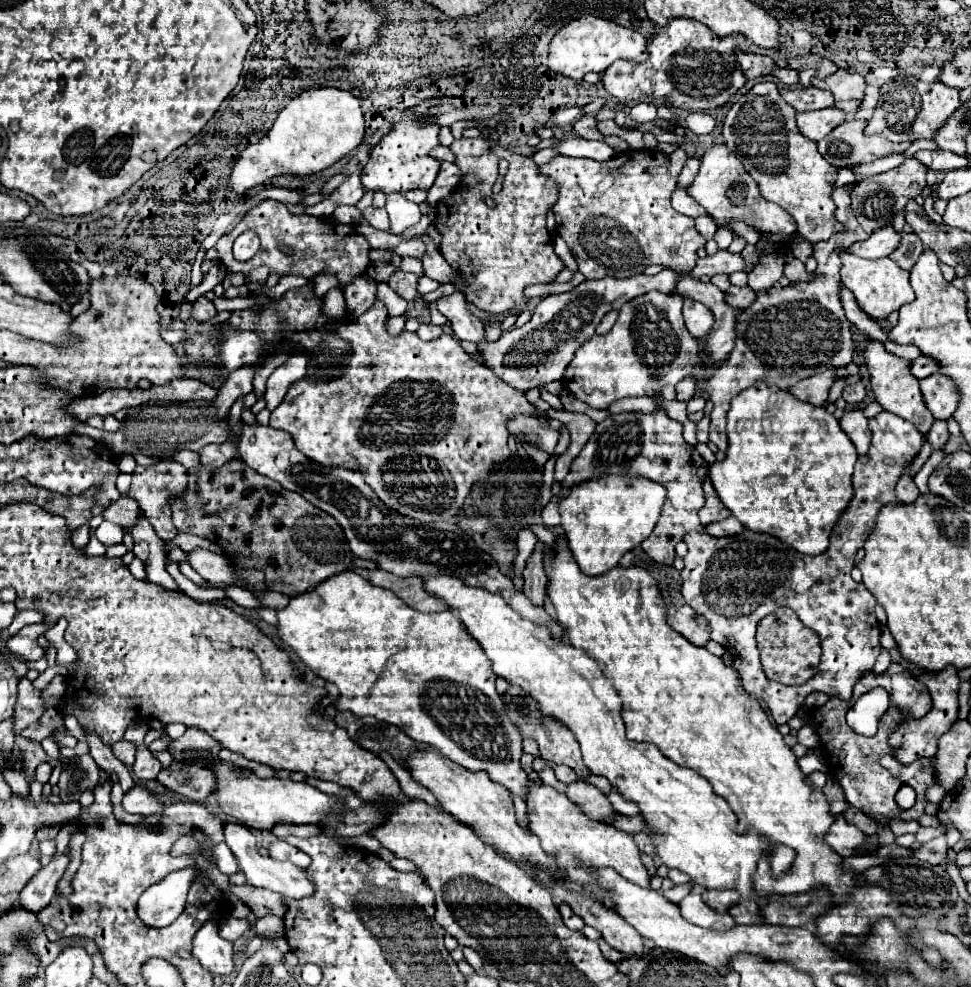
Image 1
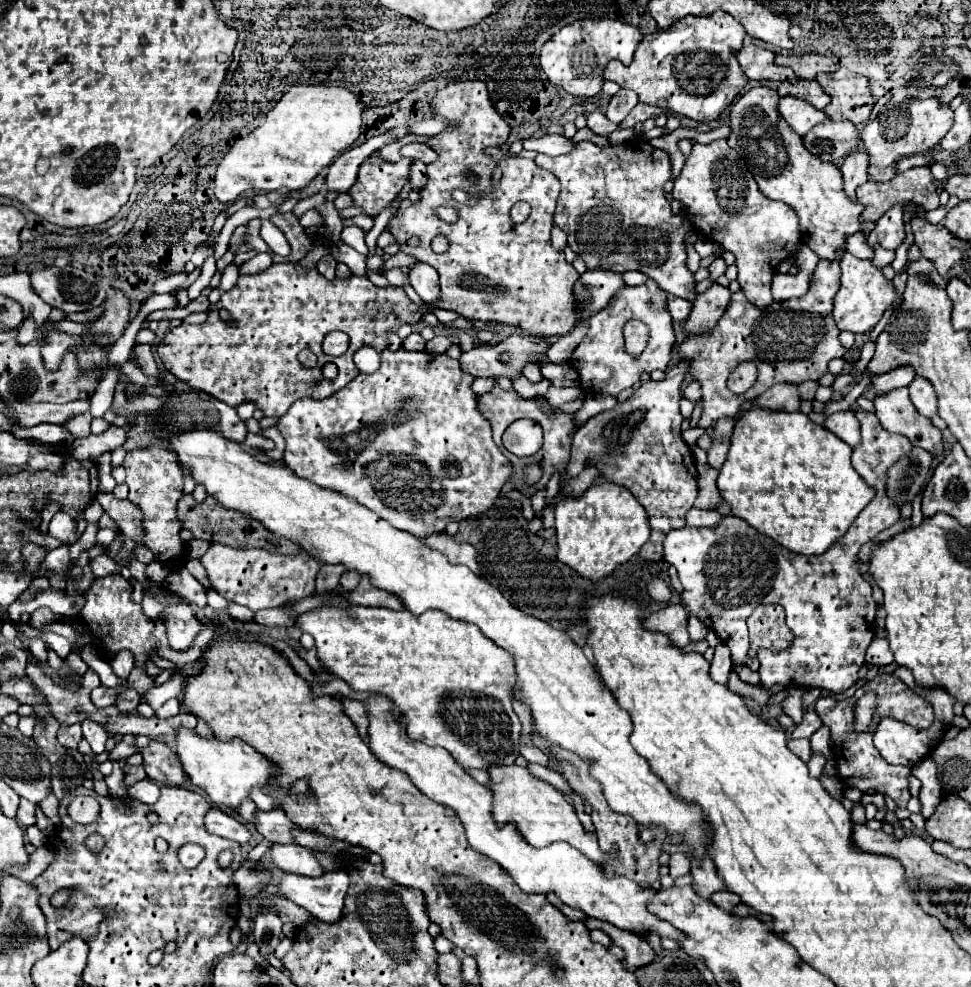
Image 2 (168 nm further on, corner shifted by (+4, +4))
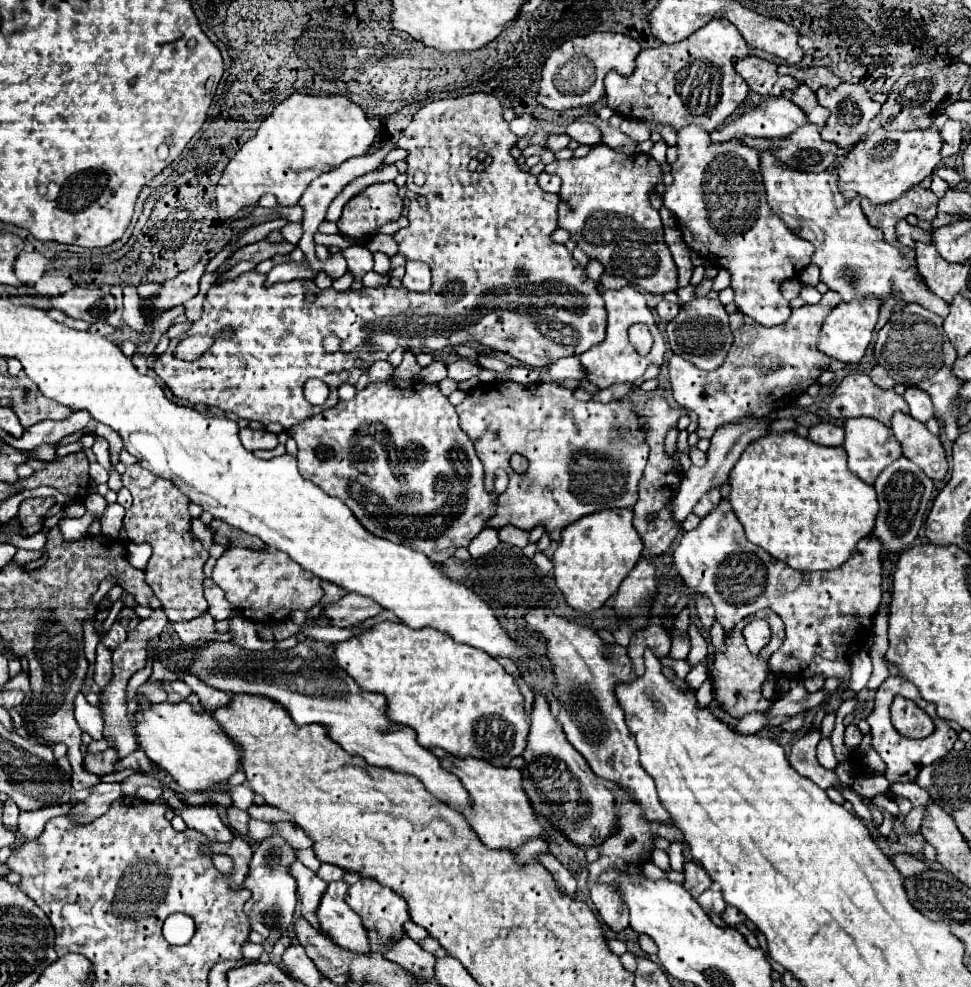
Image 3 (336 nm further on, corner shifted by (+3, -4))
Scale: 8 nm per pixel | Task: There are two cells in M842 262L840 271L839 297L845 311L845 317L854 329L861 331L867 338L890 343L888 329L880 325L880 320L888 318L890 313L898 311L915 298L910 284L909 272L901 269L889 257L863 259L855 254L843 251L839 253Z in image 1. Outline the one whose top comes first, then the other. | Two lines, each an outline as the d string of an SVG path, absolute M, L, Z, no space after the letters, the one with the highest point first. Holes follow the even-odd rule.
M843 251L839 253L842 262L841 283L853 293L854 298L861 305L861 309L876 320L888 318L890 313L898 311L915 298L910 284L909 272L901 269L889 257L880 259L863 259L855 254Z
M841 282L839 286L839 297L842 307L845 311L845 317L852 324L854 329L861 331L867 338L875 341L881 341L882 344L890 343L888 329L880 325L880 320L873 319L868 313L861 309L861 305L854 298L853 293L847 289Z

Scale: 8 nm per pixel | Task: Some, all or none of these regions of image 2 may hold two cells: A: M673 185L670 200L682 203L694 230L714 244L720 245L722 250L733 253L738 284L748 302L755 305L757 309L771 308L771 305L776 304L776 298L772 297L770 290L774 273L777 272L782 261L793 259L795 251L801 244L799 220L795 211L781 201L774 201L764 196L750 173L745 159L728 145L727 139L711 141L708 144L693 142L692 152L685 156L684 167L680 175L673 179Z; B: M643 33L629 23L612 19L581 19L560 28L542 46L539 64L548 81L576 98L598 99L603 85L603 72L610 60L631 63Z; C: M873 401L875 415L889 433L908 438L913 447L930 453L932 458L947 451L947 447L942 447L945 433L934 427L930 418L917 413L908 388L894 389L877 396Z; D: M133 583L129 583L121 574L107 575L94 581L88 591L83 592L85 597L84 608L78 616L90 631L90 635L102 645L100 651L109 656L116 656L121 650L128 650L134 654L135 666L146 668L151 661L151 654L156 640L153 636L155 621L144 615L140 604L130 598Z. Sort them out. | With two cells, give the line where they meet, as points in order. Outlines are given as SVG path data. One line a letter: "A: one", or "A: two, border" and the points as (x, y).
A: one
B: one
C: one
D: one

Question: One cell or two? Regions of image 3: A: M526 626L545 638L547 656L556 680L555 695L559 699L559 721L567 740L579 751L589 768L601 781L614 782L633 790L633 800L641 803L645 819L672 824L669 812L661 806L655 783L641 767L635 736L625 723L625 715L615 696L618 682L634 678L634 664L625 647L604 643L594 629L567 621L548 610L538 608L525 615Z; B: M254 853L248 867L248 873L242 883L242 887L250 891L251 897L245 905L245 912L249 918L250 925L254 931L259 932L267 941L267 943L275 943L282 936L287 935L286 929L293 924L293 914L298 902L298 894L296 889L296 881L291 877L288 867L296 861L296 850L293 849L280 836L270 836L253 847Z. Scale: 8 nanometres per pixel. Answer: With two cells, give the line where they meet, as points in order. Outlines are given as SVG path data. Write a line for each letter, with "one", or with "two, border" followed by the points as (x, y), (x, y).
A: one
B: one

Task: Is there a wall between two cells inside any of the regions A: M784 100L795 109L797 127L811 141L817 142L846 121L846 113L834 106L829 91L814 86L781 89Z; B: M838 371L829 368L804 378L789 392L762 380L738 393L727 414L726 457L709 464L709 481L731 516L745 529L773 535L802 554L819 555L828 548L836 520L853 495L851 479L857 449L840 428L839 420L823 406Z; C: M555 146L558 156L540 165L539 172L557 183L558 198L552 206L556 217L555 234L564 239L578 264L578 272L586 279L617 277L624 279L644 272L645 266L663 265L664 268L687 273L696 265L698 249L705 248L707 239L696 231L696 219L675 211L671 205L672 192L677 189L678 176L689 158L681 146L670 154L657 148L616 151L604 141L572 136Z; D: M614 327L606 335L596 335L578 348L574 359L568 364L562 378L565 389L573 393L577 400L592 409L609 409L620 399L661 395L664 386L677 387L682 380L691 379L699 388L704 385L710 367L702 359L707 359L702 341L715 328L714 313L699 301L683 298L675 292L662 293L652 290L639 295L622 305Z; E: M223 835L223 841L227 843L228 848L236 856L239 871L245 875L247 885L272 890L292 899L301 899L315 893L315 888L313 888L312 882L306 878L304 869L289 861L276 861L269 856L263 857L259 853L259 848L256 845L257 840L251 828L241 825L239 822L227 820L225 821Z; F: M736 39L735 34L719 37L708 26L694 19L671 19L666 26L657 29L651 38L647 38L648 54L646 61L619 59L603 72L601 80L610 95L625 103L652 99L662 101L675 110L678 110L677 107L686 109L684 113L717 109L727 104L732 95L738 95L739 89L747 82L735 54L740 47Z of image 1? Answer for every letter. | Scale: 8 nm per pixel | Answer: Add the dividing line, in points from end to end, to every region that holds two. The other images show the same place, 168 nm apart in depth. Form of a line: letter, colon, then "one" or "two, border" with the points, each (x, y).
A: two, border (833, 106), (815, 110), (797, 112)
B: two, border (789, 392), (805, 402), (822, 406)
C: two, border (559, 154), (588, 157), (600, 161), (610, 159), (616, 154)
D: two, border (684, 298), (681, 307), (684, 327), (701, 341)
E: one
F: one

